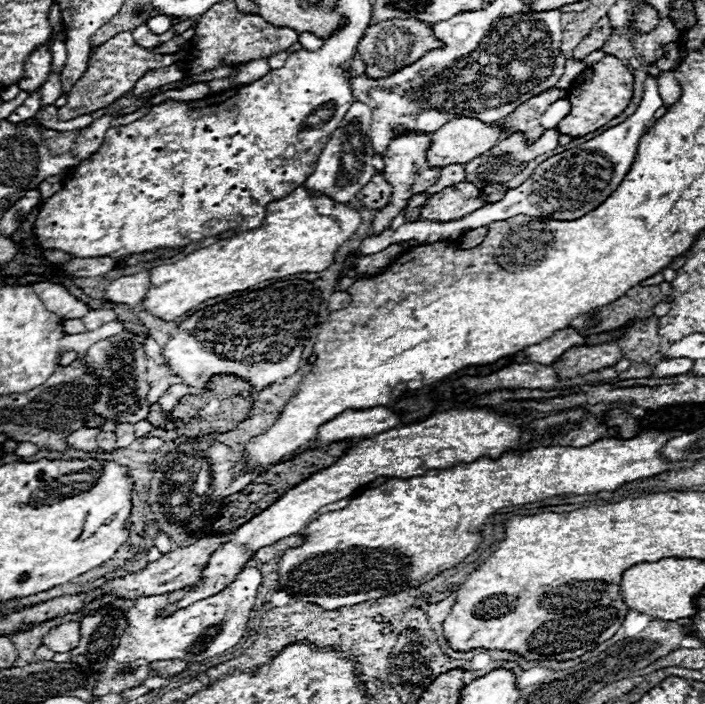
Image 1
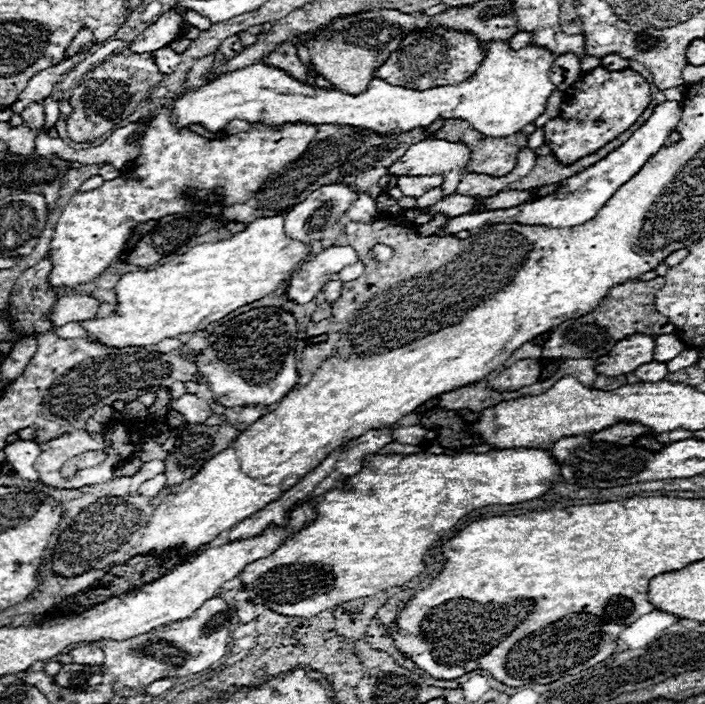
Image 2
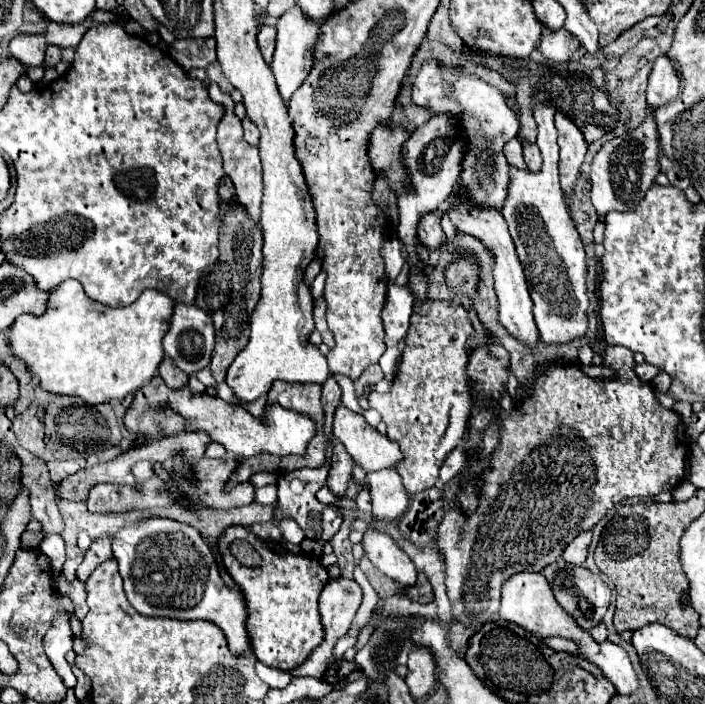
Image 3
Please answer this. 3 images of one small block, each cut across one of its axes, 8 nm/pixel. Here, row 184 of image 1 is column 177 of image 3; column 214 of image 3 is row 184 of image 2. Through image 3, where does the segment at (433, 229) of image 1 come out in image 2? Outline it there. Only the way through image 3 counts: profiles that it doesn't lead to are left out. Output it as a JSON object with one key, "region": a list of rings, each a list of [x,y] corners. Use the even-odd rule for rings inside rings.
{"region":[[[680,102],[658,104],[654,108],[654,114],[650,116],[650,120],[642,128],[638,128],[620,148],[616,148],[604,160],[600,160],[592,168],[580,172],[578,176],[572,176],[572,178],[560,182],[560,188],[556,192],[542,196],[534,202],[526,202],[526,204],[506,208],[506,210],[488,210],[488,212],[478,212],[478,214],[456,216],[456,218],[450,218],[450,222],[442,230],[450,232],[450,234],[458,234],[460,230],[474,230],[474,228],[492,226],[492,224],[514,224],[514,222],[528,224],[528,226],[550,226],[550,228],[578,226],[578,224],[590,220],[592,216],[596,216],[598,210],[618,192],[618,188],[622,184],[626,184],[630,178],[634,178],[640,172],[640,168],[658,152],[658,148],[662,148],[668,142],[670,130],[676,130],[680,116],[682,116]]]}

